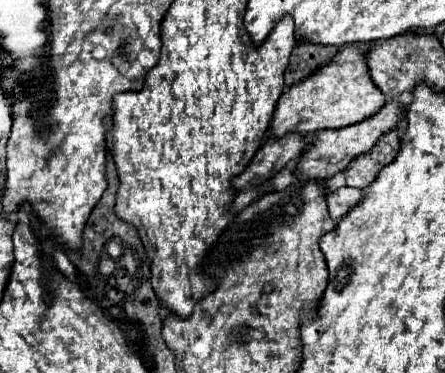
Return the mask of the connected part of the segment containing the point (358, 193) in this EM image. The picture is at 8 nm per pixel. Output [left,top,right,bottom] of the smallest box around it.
[327,188,363,220]

